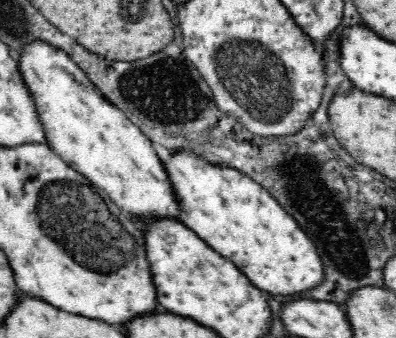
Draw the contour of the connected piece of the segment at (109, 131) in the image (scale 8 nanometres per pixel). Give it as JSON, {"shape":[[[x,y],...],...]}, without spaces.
{"shape":[[[37,38],[21,47],[18,69],[20,79],[23,80],[39,117],[46,144],[65,160],[69,167],[87,177],[93,185],[107,191],[115,205],[129,213],[171,213],[177,217],[178,205],[173,199],[173,190],[170,188],[161,160],[151,146],[151,140],[139,126],[127,119],[127,114],[123,113],[119,106],[113,105],[113,102],[105,97],[101,87],[95,85],[87,76],[87,72],[70,57],[67,50],[43,38]]]}

